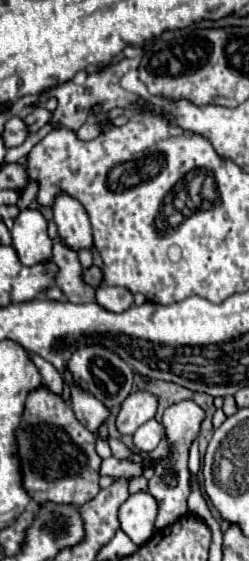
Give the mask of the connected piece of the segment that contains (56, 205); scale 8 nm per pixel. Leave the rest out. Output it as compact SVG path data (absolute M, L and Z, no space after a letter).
M59 193L53 201L53 221L57 225L59 237L67 247L77 251L79 247L89 249L93 245L87 211L77 199Z

